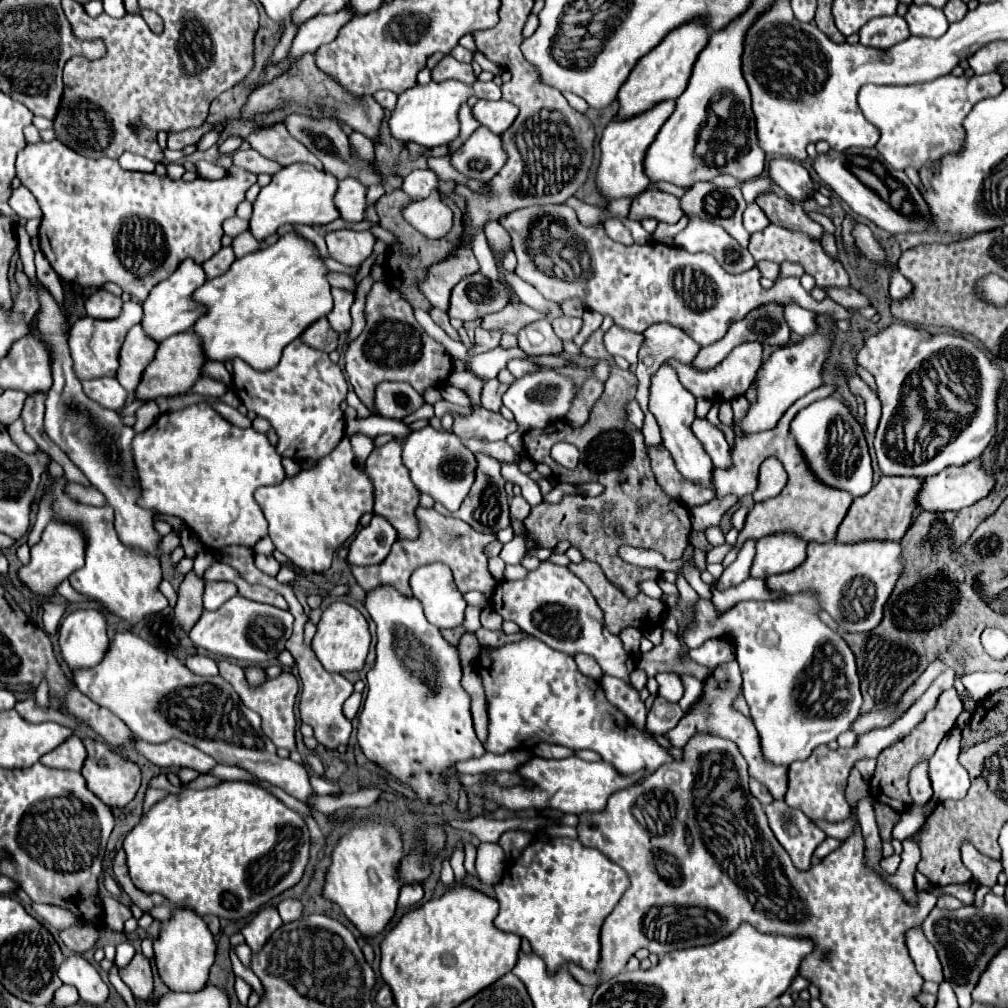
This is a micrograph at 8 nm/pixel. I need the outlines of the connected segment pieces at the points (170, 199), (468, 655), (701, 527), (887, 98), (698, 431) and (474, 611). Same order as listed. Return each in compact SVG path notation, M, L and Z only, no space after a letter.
M51 140L51 142L41 142L41 144L27 144L19 156L17 156L17 178L21 180L23 186L27 186L31 190L31 194L37 198L41 212L43 212L43 220L39 226L39 244L41 244L41 252L45 254L45 258L49 260L51 268L57 272L57 276L65 282L65 284L79 284L81 288L99 288L105 282L115 282L119 284L125 292L129 292L131 296L135 296L139 302L143 302L147 298L147 294L151 292L151 288L155 284L159 284L161 280L169 278L177 264L185 258L193 258L197 262L205 262L209 260L213 254L217 254L217 250L221 250L221 238L223 238L223 220L235 216L235 210L239 206L239 202L245 200L245 192L251 184L257 182L257 176L245 168L237 168L237 166L229 166L227 174L221 180L203 180L197 178L193 182L185 182L185 180L171 180L169 176L159 176L155 172L127 172L119 166L117 160L111 158L85 158L81 154L77 154L75 150L71 150L69 146L65 146L61 140Z
M465 634L459 644L457 644L457 650L459 650L459 660L461 664L469 664L469 662L475 662L477 656L479 656L479 642L473 634Z
M725 496L725 498L717 498L717 500L711 500L709 504L703 504L703 506L695 506L691 510L691 522L693 522L693 536L697 532L705 532L707 528L711 526L717 526L723 512L729 510L739 498L737 496Z
M997 72L981 74L981 76L939 76L929 82L919 82L919 84L909 84L909 86L875 86L867 84L865 88L859 90L859 106L863 110L863 116L881 132L879 142L875 148L881 152L881 156L895 168L895 170L905 170L905 168L929 168L937 166L937 160L941 160L947 154L959 154L965 142L965 128L963 120L965 116L973 110L973 104L987 96L997 96L1003 90L1001 76Z
M697 418L693 422L693 434L702 443L714 467L725 469L731 466L730 447L725 440L724 433L719 428L707 422L707 418Z
M467 606L467 610L465 610L465 620L463 620L465 632L475 632L477 628L481 628L481 624L479 624L479 614L481 614L481 608Z

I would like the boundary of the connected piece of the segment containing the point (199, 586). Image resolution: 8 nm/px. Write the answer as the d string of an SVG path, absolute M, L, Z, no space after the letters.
M189 572L179 586L175 604L175 616L181 620L185 632L189 632L189 628L199 620L203 612L201 592L203 592L203 580L199 580L193 572Z

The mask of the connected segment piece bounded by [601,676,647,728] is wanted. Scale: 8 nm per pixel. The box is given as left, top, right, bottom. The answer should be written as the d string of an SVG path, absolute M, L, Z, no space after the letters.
M603 676L601 686L607 694L607 700L617 706L637 728L645 728L647 708L645 702L639 698L639 692L629 686L625 680L617 680L615 676Z

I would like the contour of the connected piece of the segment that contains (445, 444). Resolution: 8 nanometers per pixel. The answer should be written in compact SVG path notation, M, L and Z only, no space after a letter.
M425 426L421 430L411 432L411 436L403 444L403 464L411 472L413 484L429 494L435 502L441 502L447 510L457 510L467 496L471 484L473 484L473 472L475 472L475 456L469 452L455 434L437 432L431 426Z

